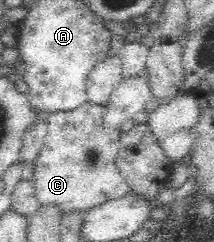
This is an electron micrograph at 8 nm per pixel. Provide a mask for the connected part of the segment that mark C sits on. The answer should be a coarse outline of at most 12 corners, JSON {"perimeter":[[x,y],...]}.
{"perimeter":[[88,102],[47,118],[35,204],[61,216],[132,194],[121,133]]}

